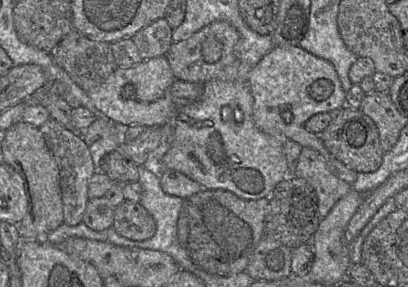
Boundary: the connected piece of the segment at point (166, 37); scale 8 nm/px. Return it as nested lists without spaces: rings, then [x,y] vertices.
[[[161,18],[137,32],[132,40],[141,59],[164,56],[172,44],[172,30],[166,19]]]

